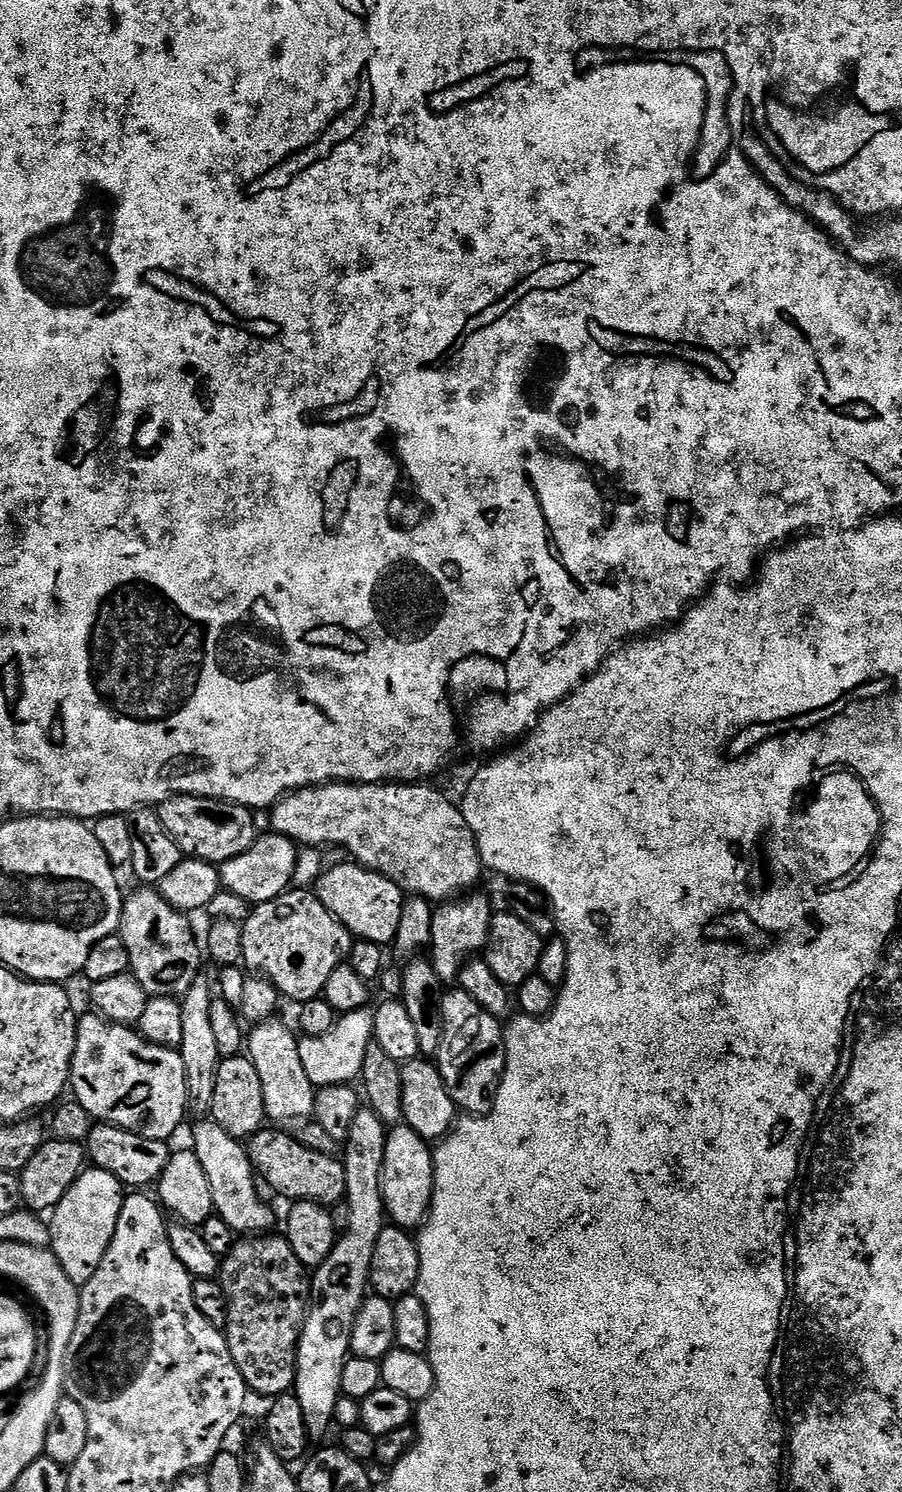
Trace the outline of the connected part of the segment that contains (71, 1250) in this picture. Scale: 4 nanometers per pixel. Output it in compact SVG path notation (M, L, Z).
M95 1166L85 1167L80 1177L66 1190L62 1202L50 1213L52 1242L50 1252L60 1263L63 1279L83 1286L94 1278L94 1270L102 1266L102 1258L114 1238L114 1226L118 1226L118 1214L122 1214L125 1185L114 1174Z

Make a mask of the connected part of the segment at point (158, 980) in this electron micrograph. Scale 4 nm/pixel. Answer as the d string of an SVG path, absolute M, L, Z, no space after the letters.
M140 886L137 889L133 896L125 899L118 929L128 951L131 975L147 990L149 997L182 998L201 975L202 948L196 945L196 936L188 921L191 919L173 909L155 887Z

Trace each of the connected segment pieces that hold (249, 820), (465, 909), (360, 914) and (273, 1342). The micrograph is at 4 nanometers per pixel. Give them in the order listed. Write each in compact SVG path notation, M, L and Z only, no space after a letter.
M169 796L155 809L166 834L176 841L185 857L205 860L219 866L238 858L256 841L258 829L253 809L229 800L211 800L201 796Z
M464 894L441 903L432 913L430 959L442 982L455 981L467 960L485 951L494 909L487 895Z
M345 862L327 868L314 885L316 897L342 922L347 932L358 940L369 940L381 946L388 946L395 941L398 924L402 922L405 893L390 878L372 872L363 864Z
M248 1234L243 1238L237 1239L233 1243L232 1248L218 1264L218 1279L222 1290L226 1294L226 1302L228 1303L228 1324L222 1329L228 1338L228 1349L234 1358L234 1366L238 1366L238 1374L242 1374L242 1378L248 1383L249 1389L253 1393L256 1392L260 1396L268 1396L267 1398L275 1398L291 1393L296 1387L296 1347L300 1341L300 1332L304 1329L304 1321L306 1313L310 1307L310 1272L305 1268L302 1262L298 1262L298 1254L294 1254L294 1250L290 1246L290 1242L283 1235L272 1236L273 1234Z

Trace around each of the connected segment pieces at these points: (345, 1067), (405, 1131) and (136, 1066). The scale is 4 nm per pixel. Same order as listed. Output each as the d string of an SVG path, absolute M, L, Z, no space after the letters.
M359 1008L345 1012L336 1021L336 1025L321 1036L304 1036L300 1040L300 1061L306 1078L317 1089L335 1084L352 1084L361 1075L363 1059L367 1048L374 1043L372 1031L374 1018L368 1008Z
M396 1126L388 1132L382 1174L380 1175L380 1189L384 1199L385 1213L390 1217L391 1223L395 1227L416 1230L424 1223L428 1209L432 1206L433 1155L434 1152L429 1141L414 1134L414 1130L410 1130L407 1126Z
M91 1014L92 1016L80 1016L76 1022L76 1045L74 1046L74 1054L72 1055L72 1075L70 1077L71 1095L82 1105L93 1121L103 1122L105 1124L113 1124L122 1130L130 1130L134 1134L138 1134L142 1138L150 1138L151 1140L171 1141L171 1136L180 1128L180 1123L184 1120L184 1112L189 1111L188 1095L186 1094L186 1066L182 1062L179 1051L175 1048L163 1048L157 1044L152 1044L140 1035L135 1027L127 1024L116 1024L112 1020L106 1020L99 1014Z

